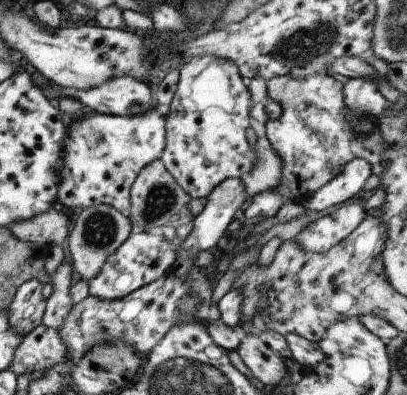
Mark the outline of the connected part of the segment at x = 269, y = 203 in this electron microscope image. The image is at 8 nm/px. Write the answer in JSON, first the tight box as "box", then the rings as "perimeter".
{"box":[244,74,387,218],"perimeter":[[[315,74],[304,78],[284,75],[267,81],[267,93],[270,101],[277,102],[282,107],[282,115],[278,119],[274,119],[274,121],[269,120],[265,127],[269,143],[282,161],[283,175],[280,186],[276,190],[264,191],[249,199],[244,208],[246,218],[258,216],[272,218],[277,216],[277,212],[288,200],[296,200],[302,203],[314,191],[337,177],[341,173],[341,168],[355,158],[368,161],[373,175],[385,171],[387,164],[384,164],[381,159],[386,154],[387,144],[383,143],[376,126],[374,126],[373,133],[370,136],[358,136],[355,132],[352,132],[345,117],[354,115],[348,111],[345,105],[343,88],[344,84],[336,81],[330,74]]]}

